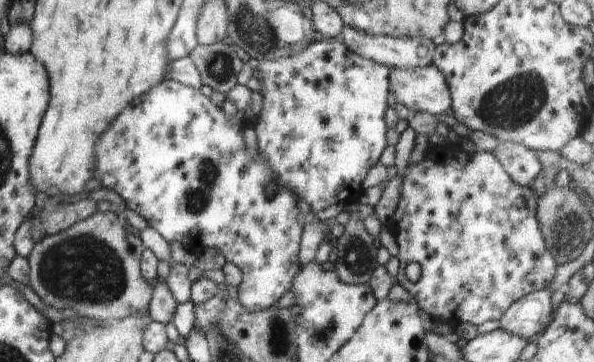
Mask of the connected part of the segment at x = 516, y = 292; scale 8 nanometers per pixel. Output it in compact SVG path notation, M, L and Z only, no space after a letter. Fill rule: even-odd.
M408 127L403 133L400 133L400 138L396 147L395 166L396 173L400 173L400 201L396 205L396 212L392 215L398 231L396 231L396 243L400 248L398 250L398 261L400 262L400 269L398 271L398 284L402 286L409 294L410 298L414 299L419 306L419 309L428 313L432 319L448 319L454 317L458 319L458 323L470 323L470 325L482 325L486 321L500 320L506 311L518 300L520 297L525 297L530 293L551 288L552 279L557 269L556 259L552 257L552 253L548 251L544 237L542 237L542 229L538 223L538 195L529 186L516 185L514 181L506 174L498 159L490 152L476 153L471 151L460 151L456 149L456 153L448 153L443 157L424 157L423 161L412 161L412 151L415 145L416 132L411 127ZM512 207L518 208L526 207L528 215L524 219L518 219L516 222L510 221L510 211ZM411 262L416 262L422 268L422 275L417 282L412 282L406 276L405 269Z

